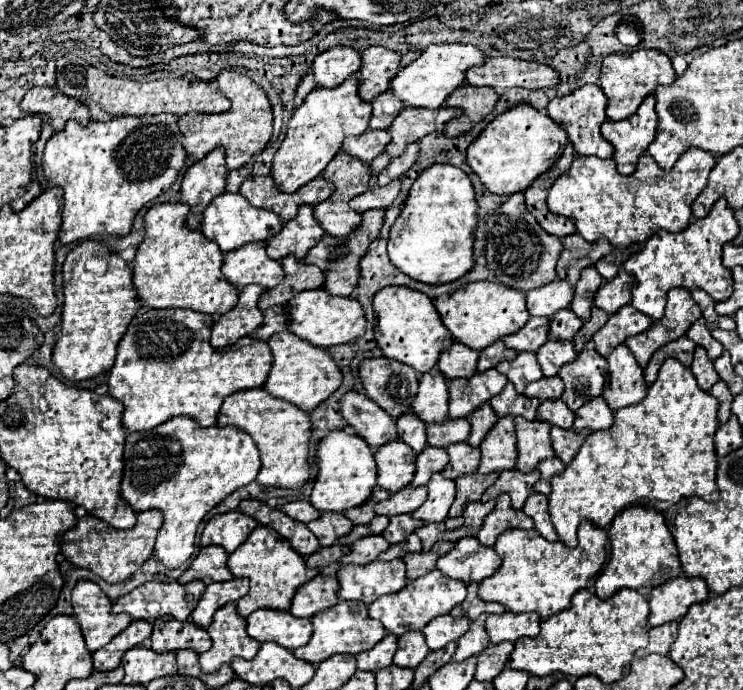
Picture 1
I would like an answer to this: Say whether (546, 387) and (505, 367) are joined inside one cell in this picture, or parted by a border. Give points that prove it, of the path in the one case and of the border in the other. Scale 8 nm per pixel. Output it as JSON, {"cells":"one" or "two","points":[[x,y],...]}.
{"cells":"two","points":[[524,394],[525,388],[529,384],[532,384],[533,382],[536,382],[537,380],[540,380],[544,377]]}

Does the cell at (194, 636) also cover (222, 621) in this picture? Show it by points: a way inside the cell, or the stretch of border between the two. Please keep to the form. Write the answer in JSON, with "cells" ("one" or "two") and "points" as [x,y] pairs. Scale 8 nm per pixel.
{"cells":"two","points":[[200,655],[203,652],[207,652],[207,650],[210,650],[212,648],[212,640],[209,636],[209,633],[207,632],[207,629]]}

